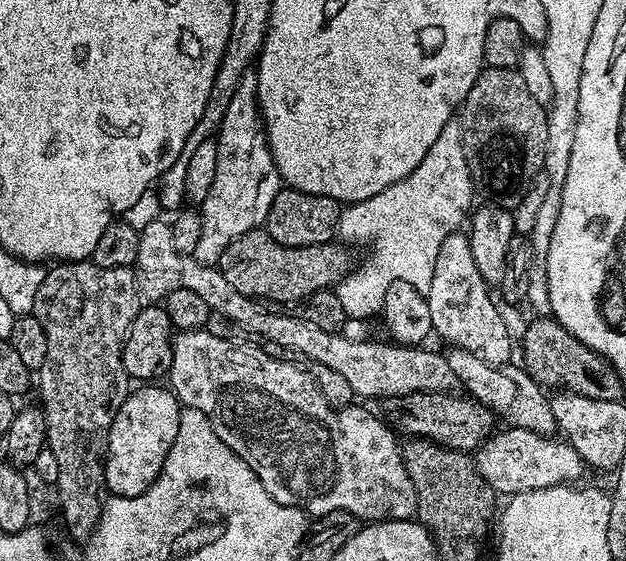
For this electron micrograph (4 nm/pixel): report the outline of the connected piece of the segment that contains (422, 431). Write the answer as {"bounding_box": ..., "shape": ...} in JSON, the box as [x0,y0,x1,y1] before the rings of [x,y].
{"bounding_box":[384,392,495,452],"shape":[[[461,392],[444,394],[402,394],[399,398],[384,399],[384,417],[394,431],[405,436],[426,438],[452,450],[475,452],[494,433],[495,415],[481,402]]]}

